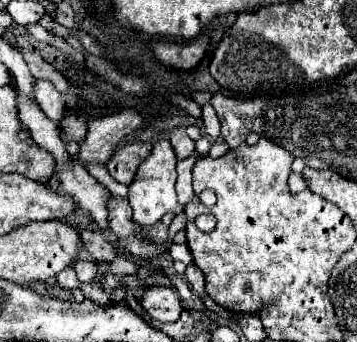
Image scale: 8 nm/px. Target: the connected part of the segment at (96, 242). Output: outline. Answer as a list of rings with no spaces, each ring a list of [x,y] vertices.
[[[79,229],[85,249],[97,259],[97,261],[113,261],[117,259],[117,249],[113,243],[109,243],[101,233],[93,233],[91,229]]]

